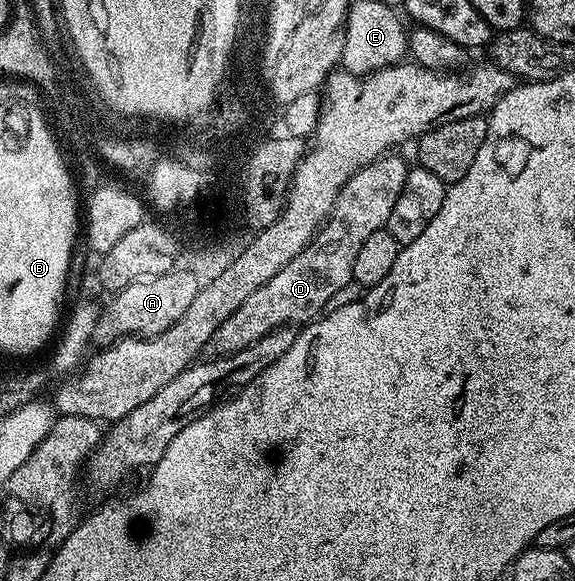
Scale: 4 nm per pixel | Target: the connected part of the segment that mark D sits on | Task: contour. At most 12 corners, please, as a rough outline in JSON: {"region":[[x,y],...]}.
{"region":[[387,153],[340,189],[330,218],[220,329],[230,355],[306,325],[353,280],[408,163]]}

